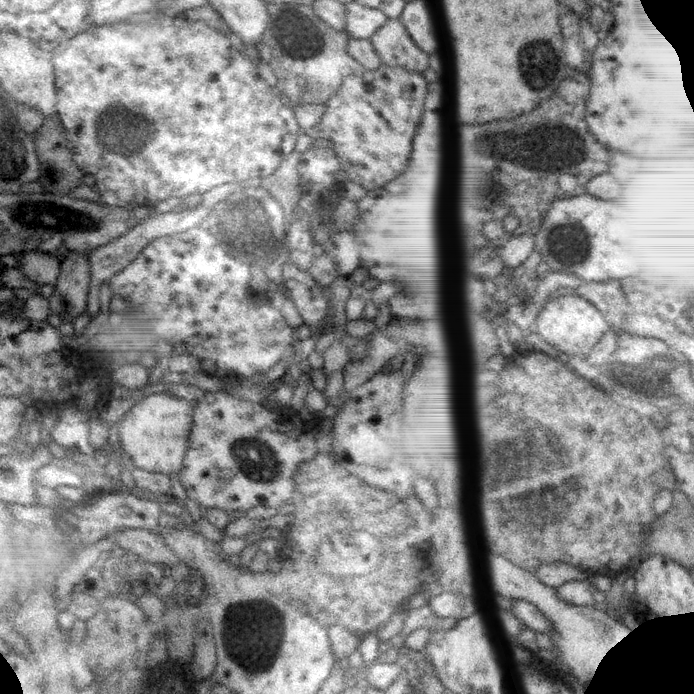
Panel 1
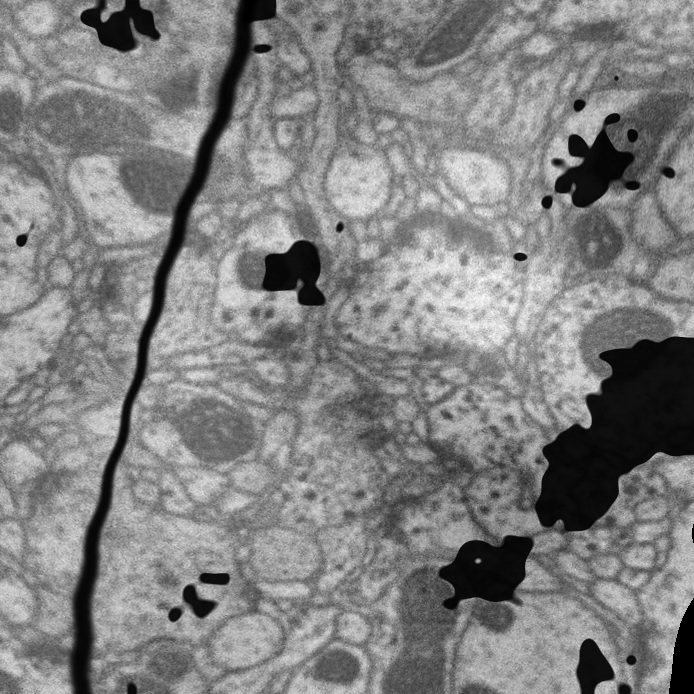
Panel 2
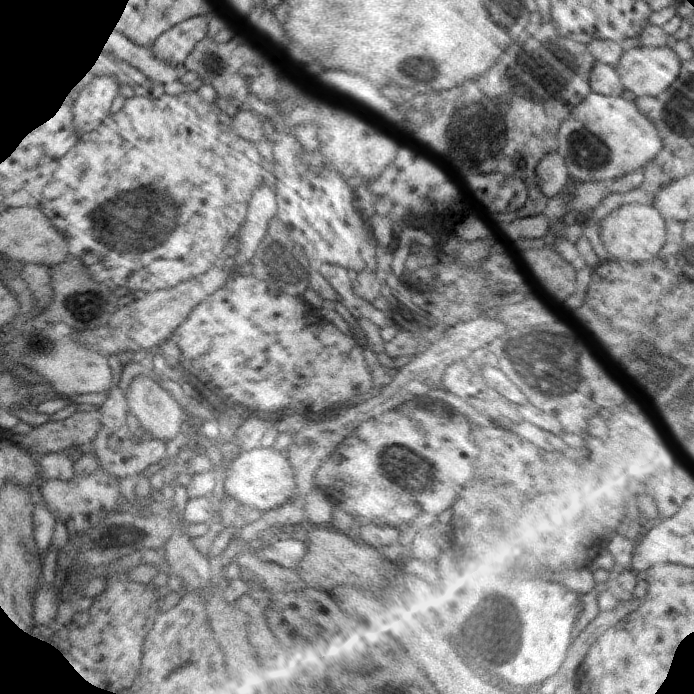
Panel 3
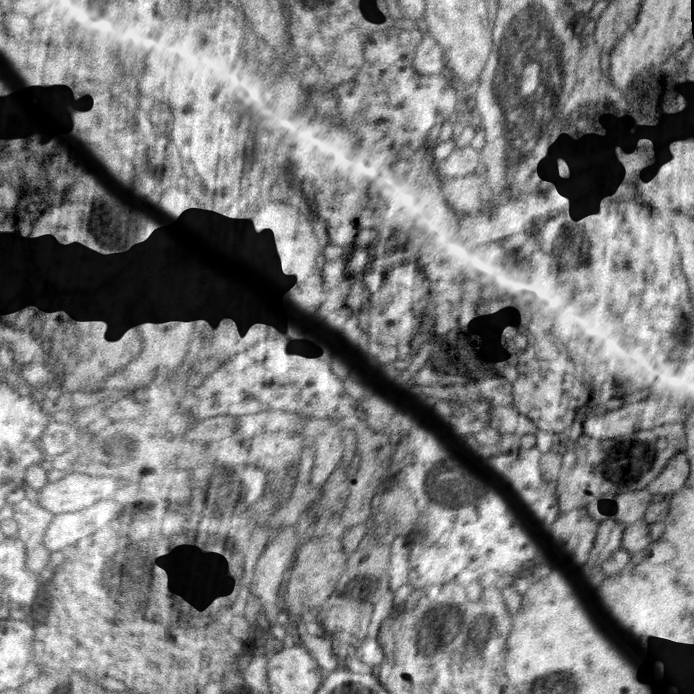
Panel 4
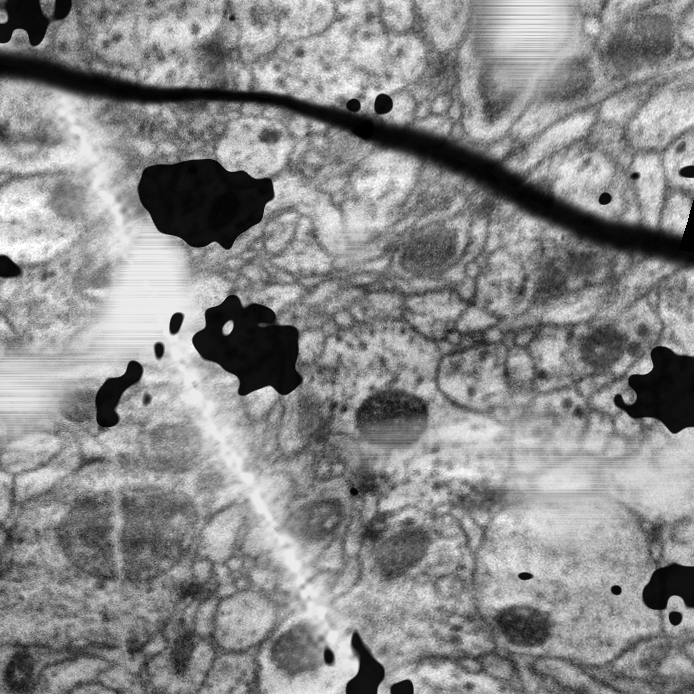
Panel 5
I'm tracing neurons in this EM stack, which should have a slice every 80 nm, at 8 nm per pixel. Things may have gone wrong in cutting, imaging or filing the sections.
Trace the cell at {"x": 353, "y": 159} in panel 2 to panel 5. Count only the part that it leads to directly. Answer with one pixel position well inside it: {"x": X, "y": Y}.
{"x": 254, "y": 152}

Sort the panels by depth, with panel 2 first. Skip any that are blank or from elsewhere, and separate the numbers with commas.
2, 3, 1, 4, 5

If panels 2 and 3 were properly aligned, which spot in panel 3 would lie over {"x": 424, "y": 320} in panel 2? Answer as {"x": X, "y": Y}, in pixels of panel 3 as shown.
{"x": 299, "y": 343}

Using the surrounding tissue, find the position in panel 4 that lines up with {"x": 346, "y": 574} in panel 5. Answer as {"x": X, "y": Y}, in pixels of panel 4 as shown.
{"x": 390, "y": 652}

